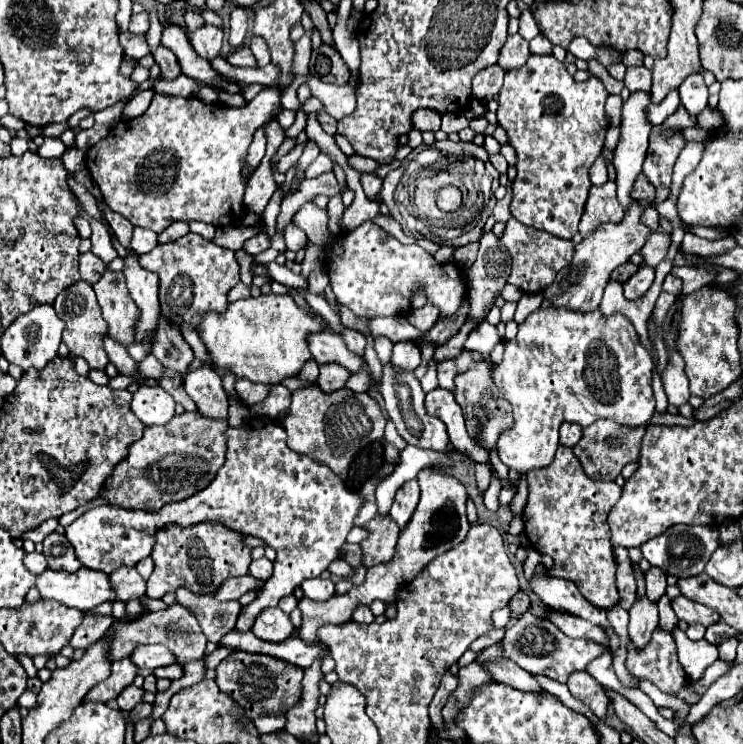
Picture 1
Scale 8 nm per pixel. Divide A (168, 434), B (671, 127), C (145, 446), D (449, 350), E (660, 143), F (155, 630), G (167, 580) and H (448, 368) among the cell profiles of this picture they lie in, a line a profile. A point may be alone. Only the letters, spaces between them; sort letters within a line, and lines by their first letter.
A C
B E
D
F
G
H

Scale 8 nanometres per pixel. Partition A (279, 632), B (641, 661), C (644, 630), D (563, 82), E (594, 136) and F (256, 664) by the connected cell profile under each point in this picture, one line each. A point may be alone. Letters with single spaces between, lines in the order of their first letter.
A
B
C
D E
F

